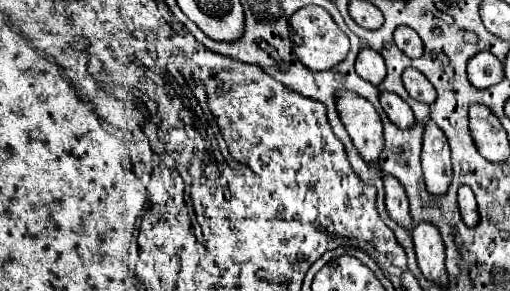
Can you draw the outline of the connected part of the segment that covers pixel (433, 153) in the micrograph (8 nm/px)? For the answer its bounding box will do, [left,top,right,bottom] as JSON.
[423,122,453,196]

